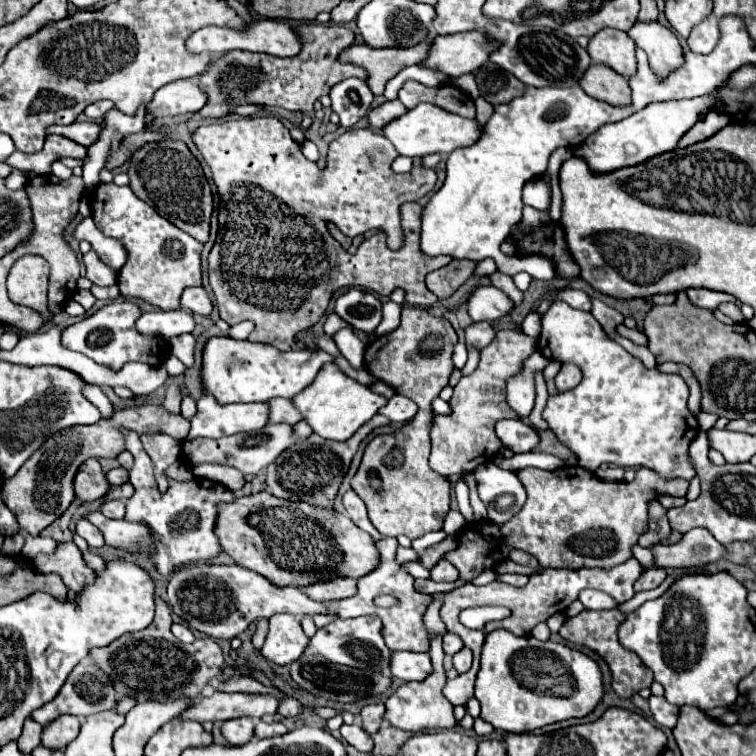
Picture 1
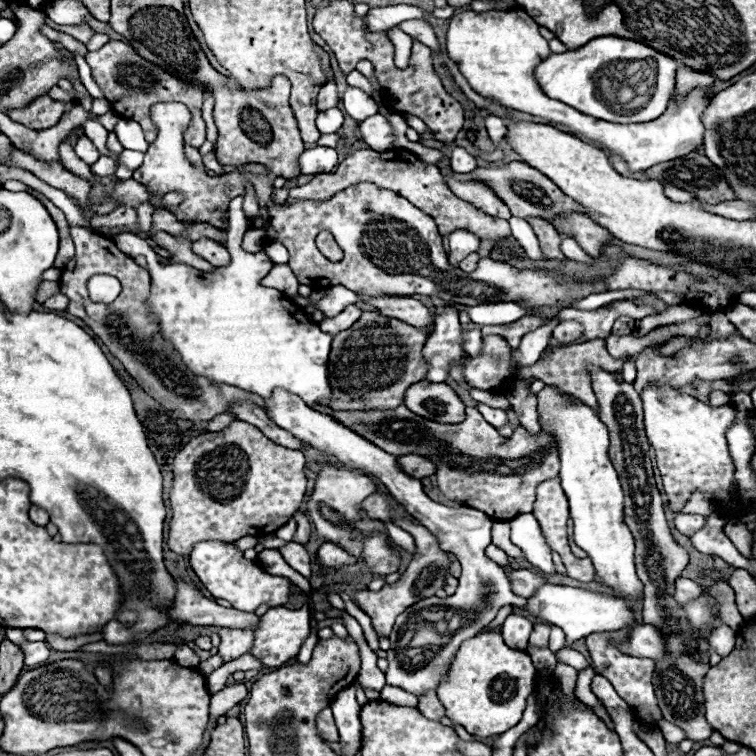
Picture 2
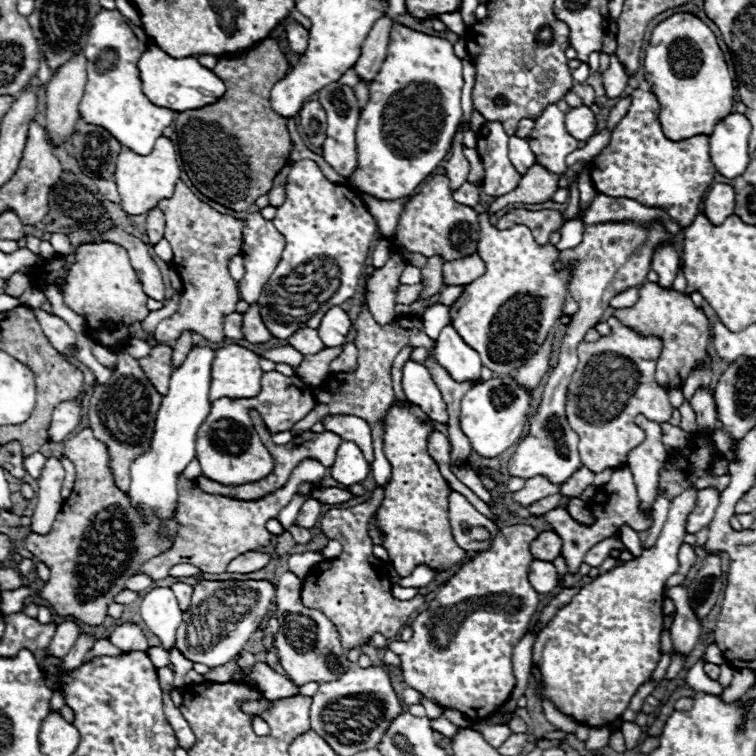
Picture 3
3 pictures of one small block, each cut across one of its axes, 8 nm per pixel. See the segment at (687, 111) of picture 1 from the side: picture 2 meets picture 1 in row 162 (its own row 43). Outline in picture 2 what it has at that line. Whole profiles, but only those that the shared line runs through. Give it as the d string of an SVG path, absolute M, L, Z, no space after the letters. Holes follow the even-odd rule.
M600 36L578 50L546 56L546 60L534 68L534 76L546 96L570 104L586 116L618 124L634 124L654 120L666 110L674 92L676 68L676 60L646 48L646 44L622 40L618 36ZM608 80L614 80L618 88L610 90ZM606 98L620 106L608 106Z

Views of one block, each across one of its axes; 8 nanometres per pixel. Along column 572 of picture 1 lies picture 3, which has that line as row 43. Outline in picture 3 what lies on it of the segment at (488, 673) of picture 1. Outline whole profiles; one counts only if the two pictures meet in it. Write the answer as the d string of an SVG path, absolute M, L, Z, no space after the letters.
M674 14L658 24L650 36L650 44L644 56L644 76L660 104L660 126L672 140L686 140L698 134L712 134L714 126L732 114L734 82L730 78L728 64L718 46L714 32L692 14Z

